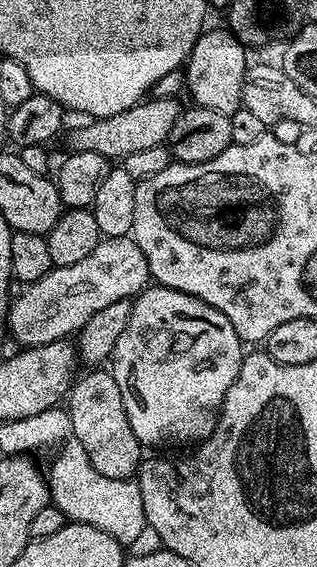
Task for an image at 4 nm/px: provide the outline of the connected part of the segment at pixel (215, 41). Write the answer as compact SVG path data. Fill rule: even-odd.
M204 30L187 56L187 91L191 94L190 102L197 107L217 109L217 113L231 116L243 106L243 82L249 66L248 48L230 30Z

